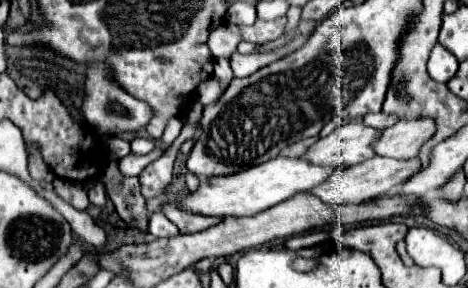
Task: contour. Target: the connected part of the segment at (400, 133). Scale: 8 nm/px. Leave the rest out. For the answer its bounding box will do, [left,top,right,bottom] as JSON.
[372,120,436,160]

